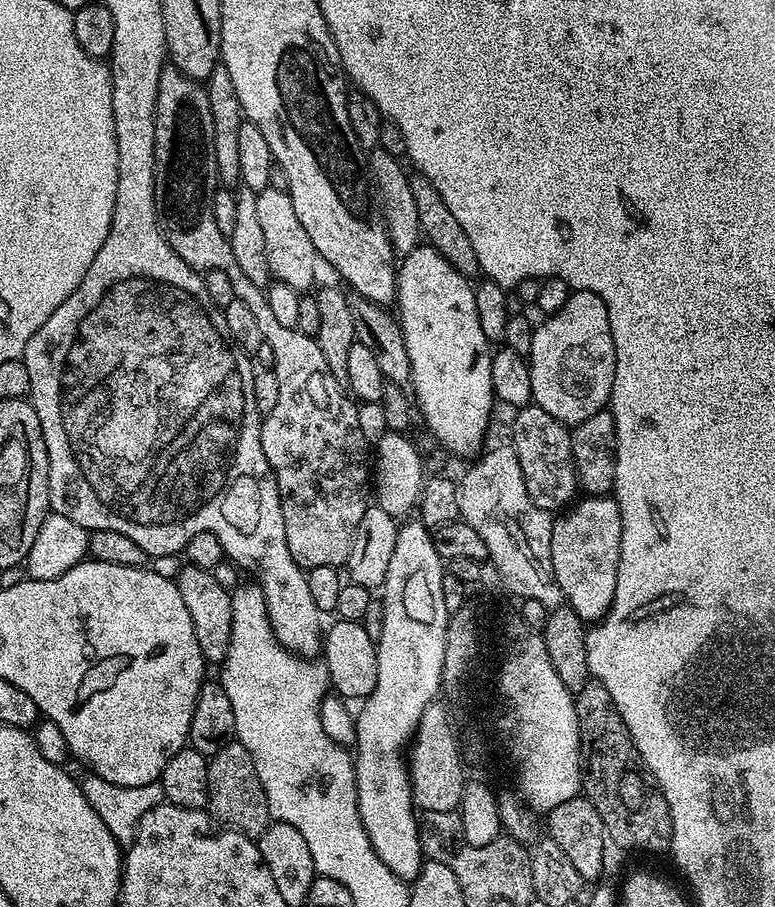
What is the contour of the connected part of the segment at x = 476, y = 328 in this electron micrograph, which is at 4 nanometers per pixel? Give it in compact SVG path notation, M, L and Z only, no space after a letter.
M418 246L399 261L394 304L395 307L400 307L400 329L406 342L406 354L410 354L410 388L414 393L414 404L418 409L419 419L420 416L424 419L423 427L432 432L453 457L475 457L485 447L484 435L492 420L494 397L490 382L490 362L494 348L486 334L482 334L478 310L474 307L475 293L473 281L456 270L434 247Z

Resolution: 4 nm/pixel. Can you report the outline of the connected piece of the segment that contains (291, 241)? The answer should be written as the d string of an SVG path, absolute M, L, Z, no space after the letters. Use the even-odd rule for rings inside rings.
M266 187L256 193L256 205L266 242L266 258L271 279L290 286L298 293L307 293L311 289L308 287L316 280L318 257L314 242L310 242L310 234L306 234L302 222L298 222L298 214L294 214L292 197L282 190Z

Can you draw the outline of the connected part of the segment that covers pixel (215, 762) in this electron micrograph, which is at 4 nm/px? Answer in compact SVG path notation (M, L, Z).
M233 742L222 746L218 754L210 757L207 811L217 825L244 836L259 838L268 828L272 815L266 802L266 790L262 790L258 770L254 770L254 758L246 746Z

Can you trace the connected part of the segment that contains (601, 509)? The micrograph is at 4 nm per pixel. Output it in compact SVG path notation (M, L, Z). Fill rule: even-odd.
M611 495L588 496L581 504L573 503L553 519L550 555L554 578L561 587L563 603L571 607L581 620L599 622L612 609L621 546L622 514Z

